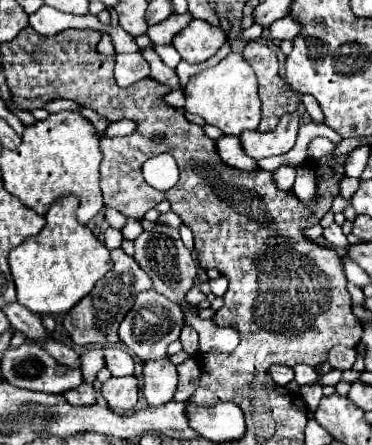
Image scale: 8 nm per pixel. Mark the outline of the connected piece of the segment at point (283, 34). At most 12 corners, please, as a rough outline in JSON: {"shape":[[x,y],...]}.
{"shape":[[289,16],[269,26],[273,40],[293,40],[301,24]]}

